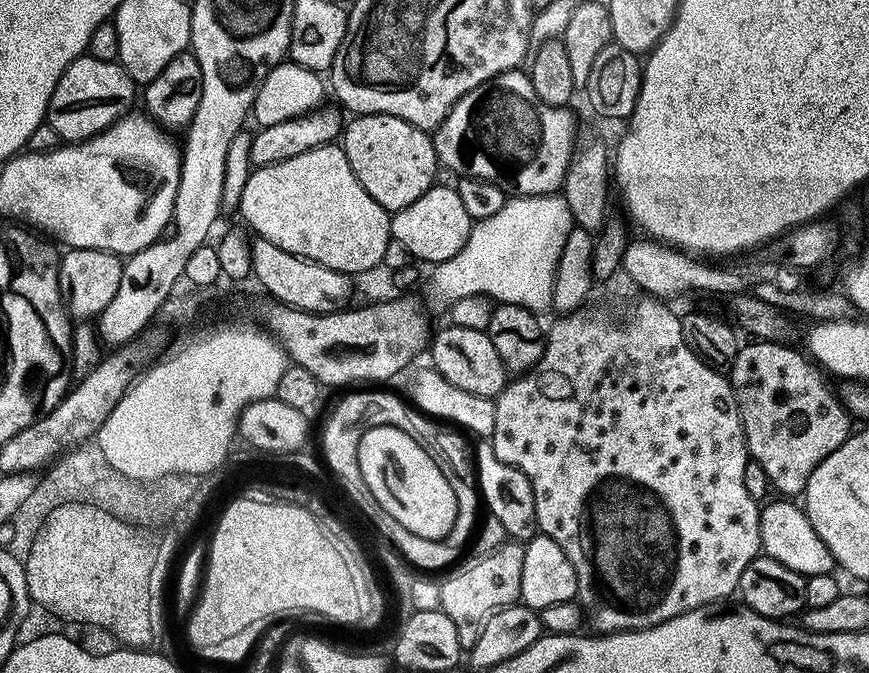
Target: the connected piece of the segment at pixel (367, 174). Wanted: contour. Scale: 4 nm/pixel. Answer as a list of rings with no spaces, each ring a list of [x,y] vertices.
[[[375,112],[369,116],[353,115],[345,123],[342,147],[346,154],[346,162],[350,162],[350,170],[354,170],[354,174],[360,185],[366,190],[366,194],[370,194],[370,198],[374,198],[374,202],[378,202],[378,206],[382,206],[390,214],[410,206],[410,202],[422,198],[422,194],[426,194],[426,190],[437,183],[438,161],[431,135],[397,116],[381,112]]]

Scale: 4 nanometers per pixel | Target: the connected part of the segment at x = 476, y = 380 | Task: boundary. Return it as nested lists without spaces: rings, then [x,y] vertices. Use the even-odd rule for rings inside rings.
[[[449,323],[448,328],[435,329],[430,340],[432,352],[431,367],[446,382],[458,386],[458,390],[466,390],[475,396],[495,398],[504,391],[506,369],[498,350],[494,350],[494,342],[490,342],[487,332],[470,330],[466,326]]]

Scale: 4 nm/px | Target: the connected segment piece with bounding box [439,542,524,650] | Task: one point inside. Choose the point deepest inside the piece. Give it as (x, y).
(473, 592)

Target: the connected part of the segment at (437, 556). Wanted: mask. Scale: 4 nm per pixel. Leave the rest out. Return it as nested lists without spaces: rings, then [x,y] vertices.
[[[454,466],[449,469],[447,477],[456,498],[456,517],[454,526],[444,539],[427,540],[410,530],[406,530],[404,536],[396,536],[396,532],[400,532],[402,528],[388,528],[388,535],[384,540],[396,551],[401,552],[409,565],[421,573],[436,574],[432,572],[441,571],[440,573],[443,573],[445,570],[451,569],[465,555],[465,553],[463,554],[464,547],[471,542],[472,535],[476,532],[476,519],[479,518],[480,512],[482,513],[482,501],[473,469],[468,468],[455,468]]]

